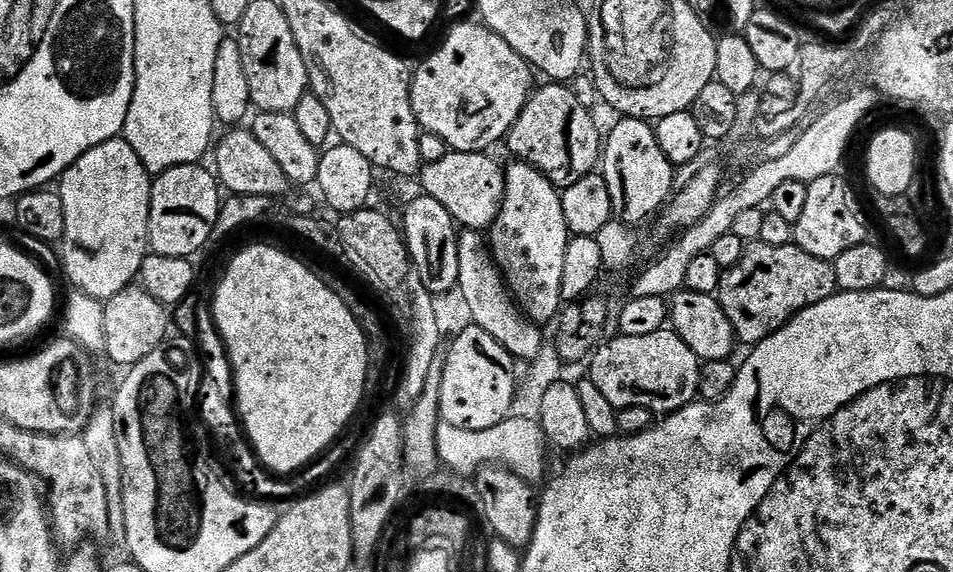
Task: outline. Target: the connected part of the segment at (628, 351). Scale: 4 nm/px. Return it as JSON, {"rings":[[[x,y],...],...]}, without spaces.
{"rings":[[[661,330],[638,338],[613,336],[613,340],[605,339],[592,352],[588,372],[610,406],[617,410],[645,408],[654,414],[667,414],[682,410],[699,397],[702,362],[676,332]]]}

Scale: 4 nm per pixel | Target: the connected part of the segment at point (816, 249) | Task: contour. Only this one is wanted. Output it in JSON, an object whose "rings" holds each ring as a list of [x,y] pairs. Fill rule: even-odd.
{"rings":[[[840,174],[823,176],[808,185],[806,206],[794,226],[794,243],[806,250],[806,254],[814,254],[814,258],[836,260],[838,254],[869,239],[868,228],[864,225],[864,220],[848,193],[848,184],[842,177]]]}

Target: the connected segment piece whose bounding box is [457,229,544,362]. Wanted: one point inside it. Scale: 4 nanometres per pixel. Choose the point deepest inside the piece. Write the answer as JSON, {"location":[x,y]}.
{"location":[481,285]}

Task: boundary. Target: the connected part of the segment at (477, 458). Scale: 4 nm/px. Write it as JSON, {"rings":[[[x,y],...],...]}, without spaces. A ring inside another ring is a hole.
{"rings":[[[509,415],[497,426],[478,431],[462,430],[461,427],[441,421],[438,426],[436,445],[439,461],[449,471],[472,476],[485,466],[499,466],[508,468],[512,473],[518,474],[520,478],[531,484],[541,483],[545,479],[548,443],[544,439],[544,431],[541,430],[539,421]]]}

